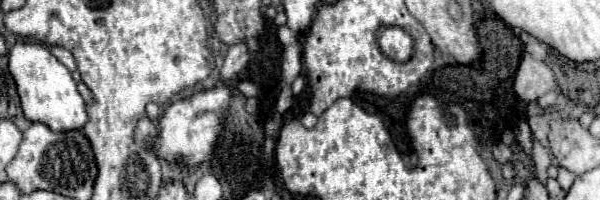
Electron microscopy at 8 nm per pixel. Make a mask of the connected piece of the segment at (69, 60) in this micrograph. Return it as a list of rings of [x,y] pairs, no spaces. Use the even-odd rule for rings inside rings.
[[[53,45],[51,47],[51,53],[69,69],[69,71],[75,71],[77,67],[75,67],[75,61],[73,61],[73,55],[67,51],[67,49],[63,49],[63,47],[59,47],[59,45]]]

